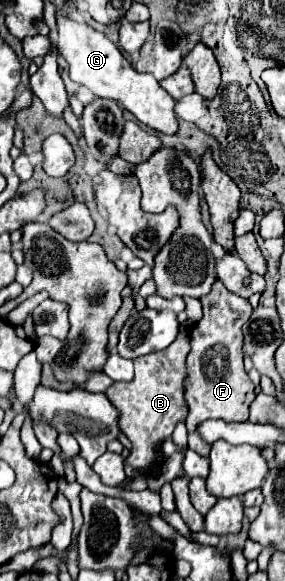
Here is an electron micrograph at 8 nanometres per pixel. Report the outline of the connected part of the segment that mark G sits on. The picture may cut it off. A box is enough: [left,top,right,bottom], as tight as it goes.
[57,16,179,134]

